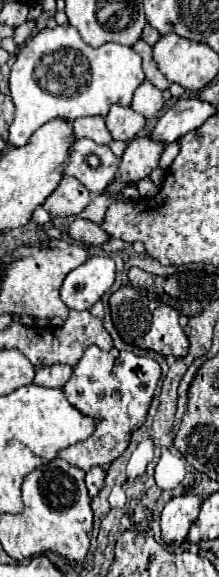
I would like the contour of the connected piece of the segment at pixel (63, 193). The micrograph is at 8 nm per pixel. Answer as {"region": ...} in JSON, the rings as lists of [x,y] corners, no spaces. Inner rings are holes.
{"region":[[[63,177],[59,187],[47,197],[43,207],[51,213],[51,217],[69,217],[79,215],[91,201],[91,193],[87,187],[75,177]]]}

